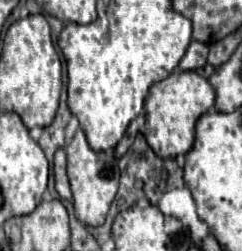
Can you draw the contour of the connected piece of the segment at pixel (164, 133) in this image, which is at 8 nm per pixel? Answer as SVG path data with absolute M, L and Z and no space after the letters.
M173 72L169 78L151 86L145 100L145 140L153 152L167 160L177 154L187 154L195 140L195 124L201 114L205 114L215 104L215 90L197 72Z

